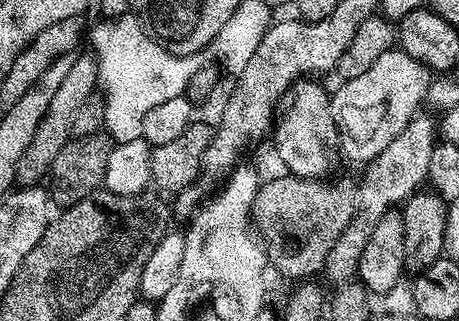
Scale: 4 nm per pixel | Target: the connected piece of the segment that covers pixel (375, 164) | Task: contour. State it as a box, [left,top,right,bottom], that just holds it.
[324,115,438,283]

